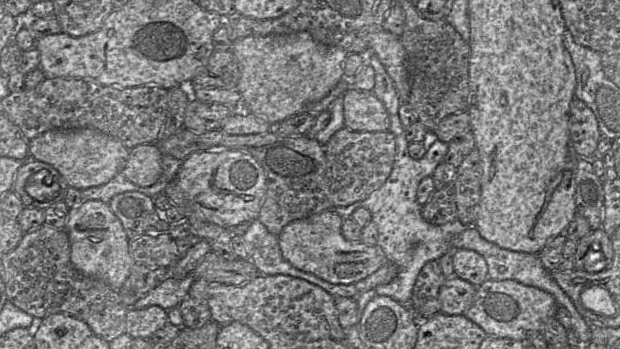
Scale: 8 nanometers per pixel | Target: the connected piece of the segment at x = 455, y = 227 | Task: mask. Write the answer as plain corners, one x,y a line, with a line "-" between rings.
369,53
366,56
366,63
375,72
375,85
372,92
386,108
390,121
389,131
395,137
394,162
389,176
381,187
362,201
354,202
347,206
334,207
332,211
343,219
351,217
353,211
359,207
364,207
370,212
372,222
376,225
378,232
376,245
383,251
386,260
393,262
398,269
394,280
389,284
377,286
374,289
375,294
378,296
389,296
395,301
410,307
413,287
423,266
428,261
438,260
444,254
452,252
452,239
468,226
462,224
458,219
444,225
433,225
423,219
421,215
422,206
418,204
416,199
417,187
420,181
425,177
431,176
436,167
442,162
448,151
448,144
436,139
428,147
421,159
412,159
408,153
408,141
404,134
405,128
402,126
398,116
401,102
394,88
393,81
375,54

